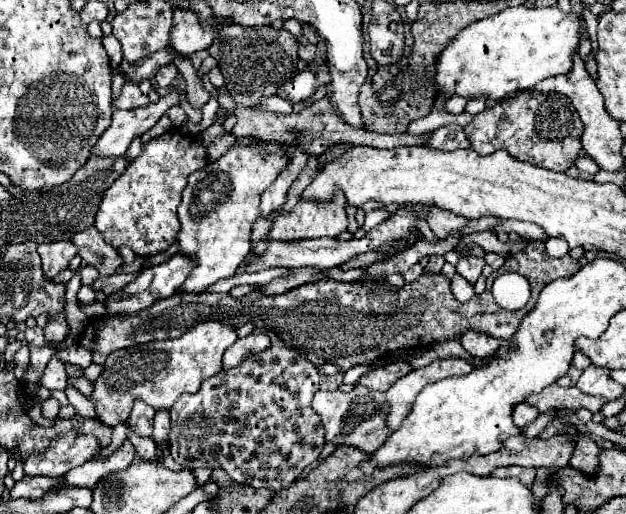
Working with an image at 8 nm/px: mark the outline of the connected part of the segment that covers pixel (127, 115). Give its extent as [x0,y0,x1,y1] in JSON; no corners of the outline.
[93,93,179,157]

